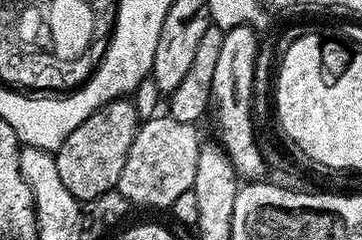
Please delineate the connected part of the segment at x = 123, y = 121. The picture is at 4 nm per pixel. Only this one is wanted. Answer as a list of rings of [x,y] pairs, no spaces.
[[[131,99],[110,100],[94,114],[90,114],[90,118],[86,118],[86,122],[82,122],[82,126],[71,132],[66,142],[62,142],[62,146],[56,149],[54,155],[58,174],[66,190],[70,190],[76,200],[93,200],[98,198],[98,194],[111,192],[119,185],[122,166],[126,166],[126,154],[130,154],[130,146],[141,123]]]

